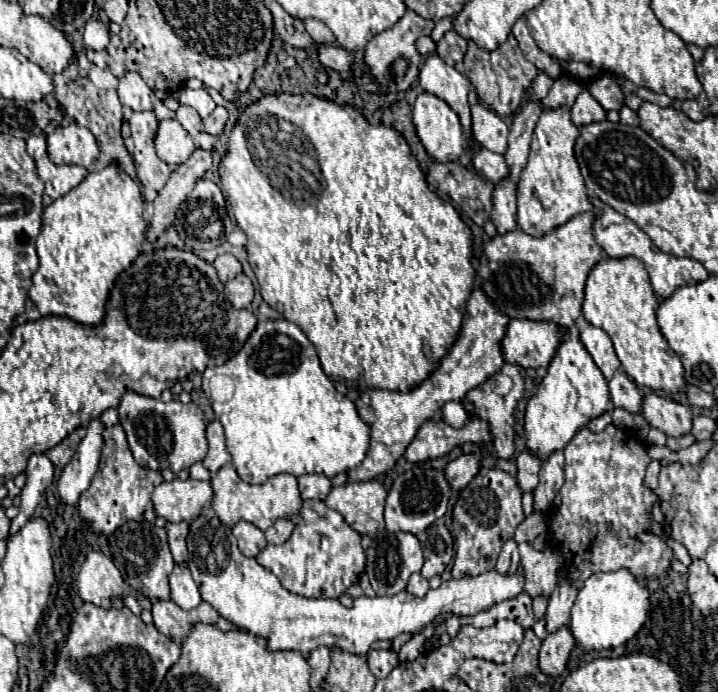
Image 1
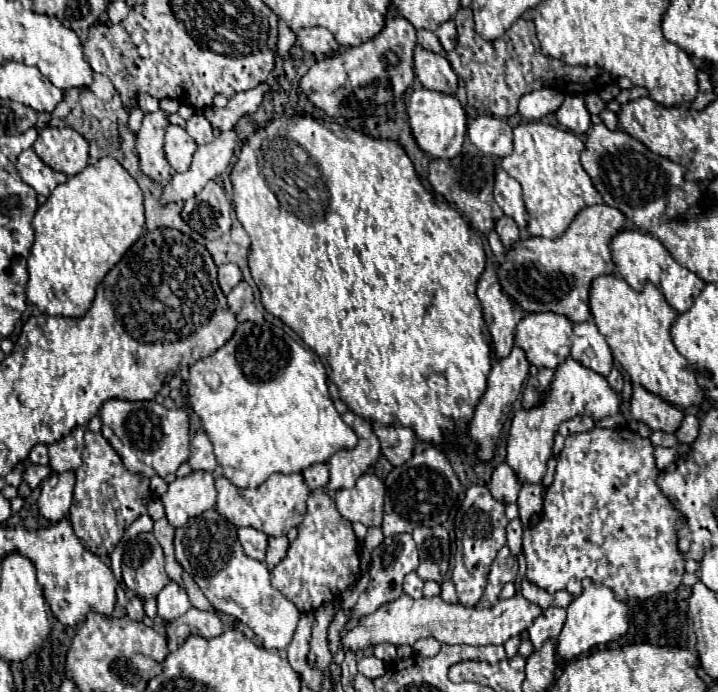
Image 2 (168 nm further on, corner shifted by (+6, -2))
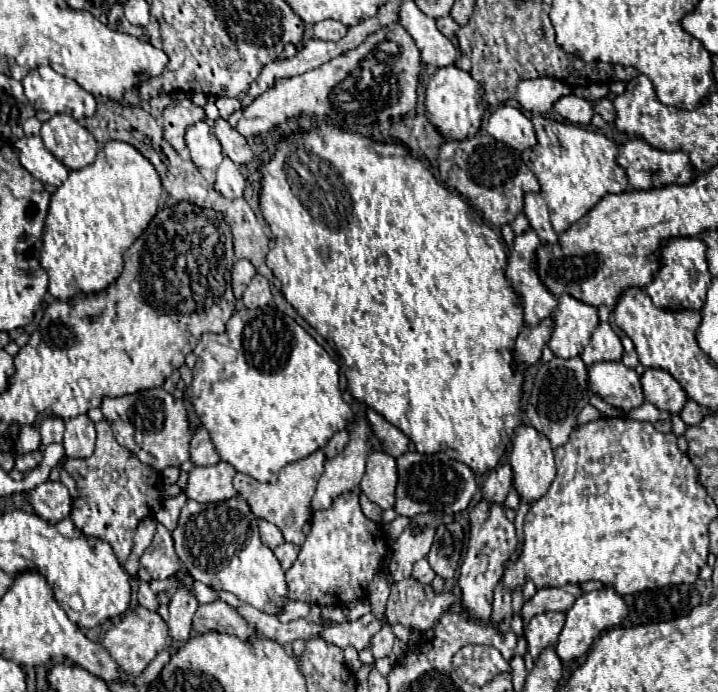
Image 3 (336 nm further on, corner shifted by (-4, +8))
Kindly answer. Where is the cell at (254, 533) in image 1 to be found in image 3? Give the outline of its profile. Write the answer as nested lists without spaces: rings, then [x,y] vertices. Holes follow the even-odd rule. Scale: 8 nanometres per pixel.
[[[259,520],[259,532],[261,532],[261,540],[263,540],[263,544],[269,546],[271,550],[275,550],[277,546],[281,546],[281,544],[285,542],[281,530],[279,530],[275,524],[267,522],[267,520]]]

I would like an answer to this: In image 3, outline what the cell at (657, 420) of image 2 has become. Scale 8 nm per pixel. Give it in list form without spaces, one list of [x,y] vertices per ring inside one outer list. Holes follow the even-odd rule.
[[[647,368],[641,376],[645,402],[651,402],[661,412],[679,414],[683,404],[687,402],[687,394],[681,384],[661,368]]]

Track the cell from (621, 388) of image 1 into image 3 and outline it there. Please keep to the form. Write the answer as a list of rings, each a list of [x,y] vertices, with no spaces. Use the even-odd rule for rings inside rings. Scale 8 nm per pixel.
[[[621,336],[621,342],[623,342],[623,348],[625,348],[625,354],[623,354],[623,364],[625,366],[629,366],[629,368],[635,368],[637,364],[639,364],[639,360],[637,360],[637,352],[635,352],[635,346],[633,346],[633,342],[631,342],[631,338],[629,336]]]

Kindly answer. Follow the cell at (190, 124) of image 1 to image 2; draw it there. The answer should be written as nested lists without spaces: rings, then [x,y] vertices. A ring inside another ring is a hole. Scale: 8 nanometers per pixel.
[[[193,114],[187,124],[185,124],[185,132],[197,142],[197,144],[209,144],[213,140],[213,128],[211,124],[205,120],[205,116]]]

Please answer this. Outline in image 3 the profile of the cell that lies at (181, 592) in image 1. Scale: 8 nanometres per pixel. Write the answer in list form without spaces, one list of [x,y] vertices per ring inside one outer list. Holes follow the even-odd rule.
[[[183,586],[173,594],[169,602],[169,636],[175,642],[185,642],[191,632],[191,618],[197,610],[199,602],[193,594],[189,594]]]

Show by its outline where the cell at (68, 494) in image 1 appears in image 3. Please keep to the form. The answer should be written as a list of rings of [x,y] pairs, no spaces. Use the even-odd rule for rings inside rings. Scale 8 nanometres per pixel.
[[[43,482],[39,484],[35,490],[29,492],[27,496],[27,504],[33,508],[33,512],[49,522],[49,524],[57,524],[61,520],[65,520],[71,512],[71,496],[69,490],[61,484],[61,482]]]

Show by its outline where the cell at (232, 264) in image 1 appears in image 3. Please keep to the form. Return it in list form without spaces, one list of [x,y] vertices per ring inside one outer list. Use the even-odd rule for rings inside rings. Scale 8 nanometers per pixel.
[[[237,260],[235,262],[233,272],[231,272],[231,276],[233,276],[233,282],[231,284],[233,284],[233,294],[235,294],[237,300],[241,300],[245,288],[249,286],[249,282],[251,282],[251,278],[255,274],[257,274],[255,272],[255,266],[249,260]]]

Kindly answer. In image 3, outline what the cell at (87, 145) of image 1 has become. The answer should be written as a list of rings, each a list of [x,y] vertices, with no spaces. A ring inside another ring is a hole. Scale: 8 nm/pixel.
[[[55,114],[43,122],[41,138],[47,150],[69,170],[81,170],[95,160],[97,140],[69,114]]]

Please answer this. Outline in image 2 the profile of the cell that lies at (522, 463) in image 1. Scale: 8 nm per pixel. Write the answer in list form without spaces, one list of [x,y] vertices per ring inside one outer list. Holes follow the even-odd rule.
[[[503,462],[495,468],[489,488],[497,500],[503,500],[505,504],[509,504],[509,502],[517,502],[517,496],[521,490],[521,480],[519,480],[517,472],[507,462]]]

